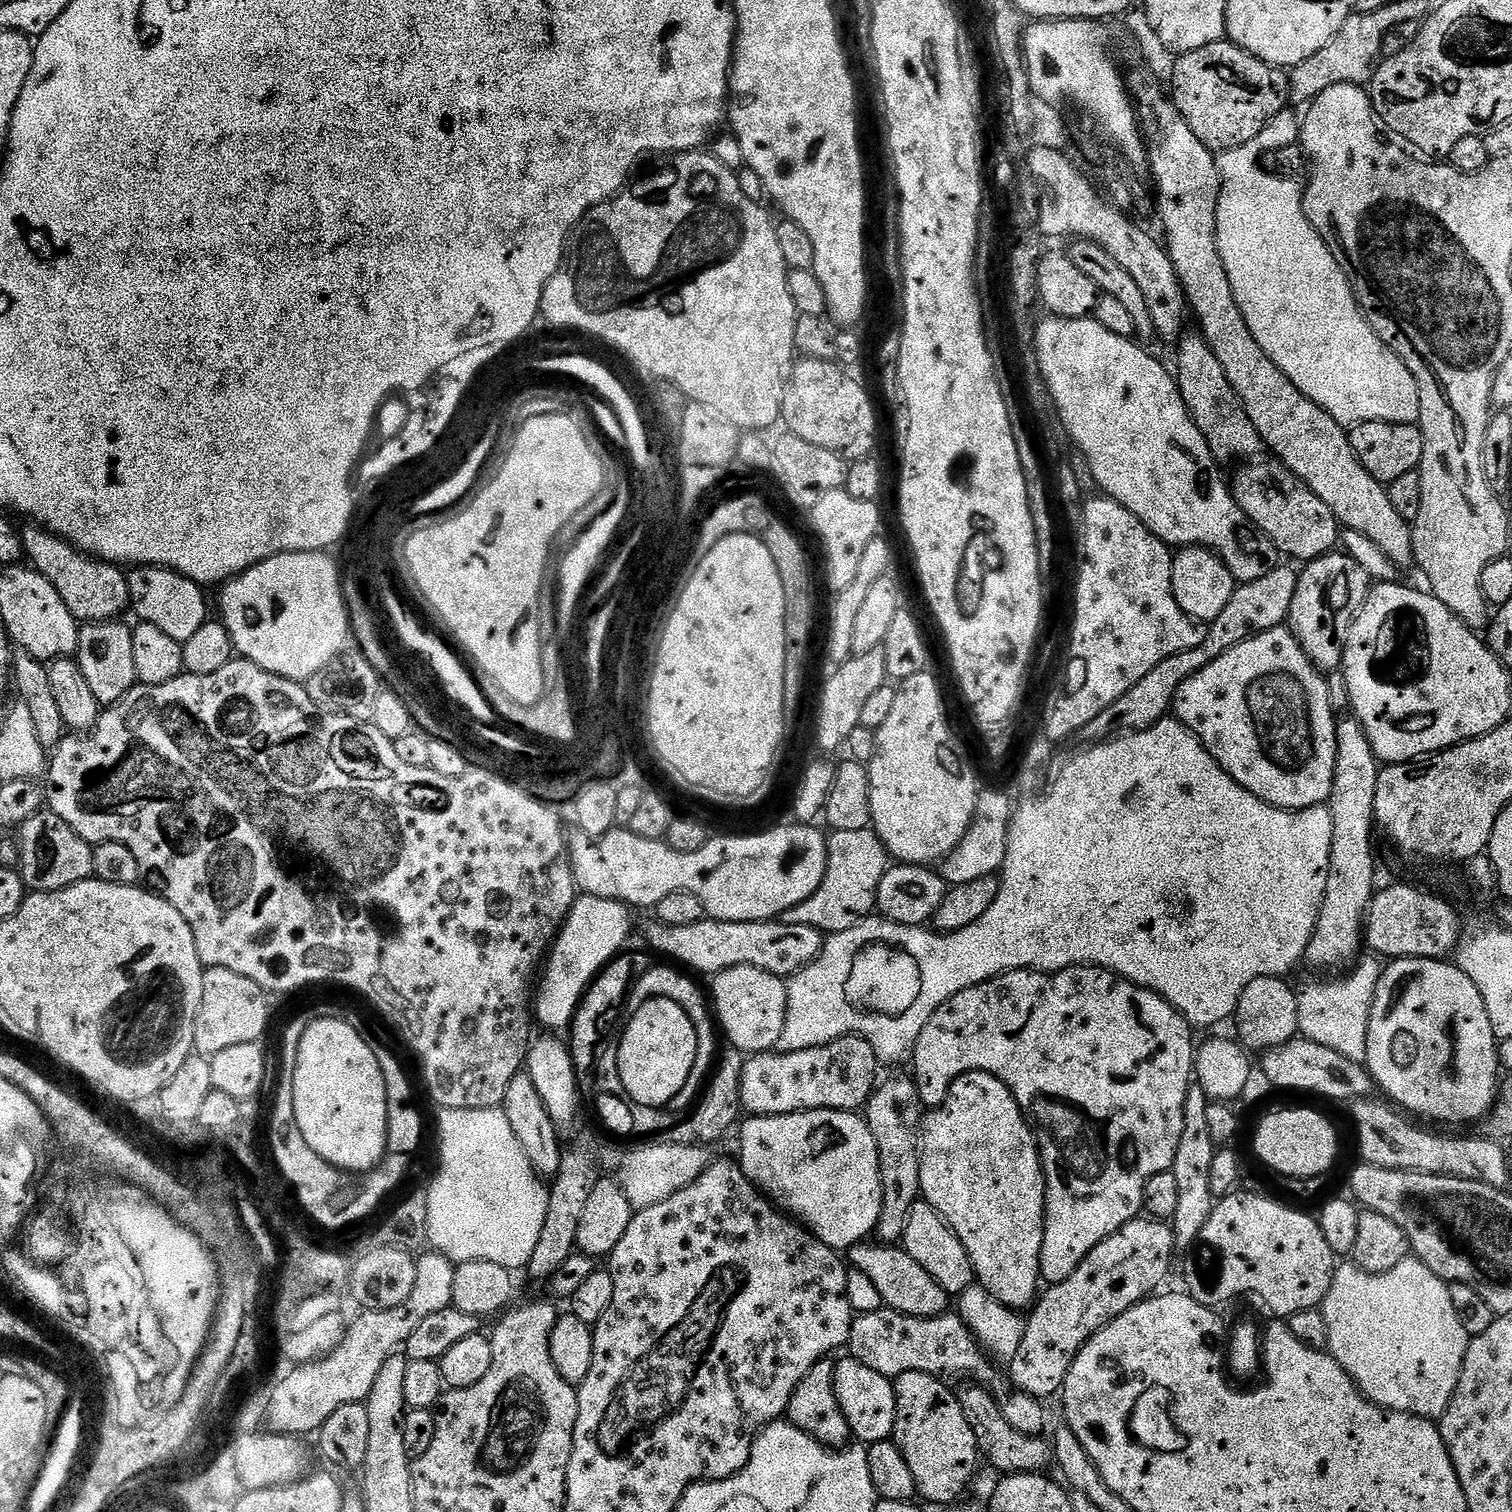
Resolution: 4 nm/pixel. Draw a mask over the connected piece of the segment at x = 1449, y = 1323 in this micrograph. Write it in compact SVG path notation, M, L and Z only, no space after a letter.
M1415 1258L1398 1262L1394 1270L1377 1276L1360 1271L1355 1263L1344 1263L1333 1272L1332 1285L1322 1305L1328 1331L1327 1351L1371 1404L1385 1412L1408 1412L1435 1421L1450 1406L1470 1339L1462 1330L1462 1322L1458 1322L1458 1314L1454 1314L1448 1284Z

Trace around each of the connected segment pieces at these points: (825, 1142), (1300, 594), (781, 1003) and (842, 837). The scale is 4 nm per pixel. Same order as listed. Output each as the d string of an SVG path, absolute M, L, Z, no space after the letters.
M815 1108L781 1116L752 1116L744 1122L738 1128L740 1169L777 1209L791 1214L823 1244L837 1250L850 1249L875 1233L882 1208L882 1180L876 1143L863 1115Z
M1340 550L1307 561L1299 569L1286 627L1318 671L1332 674L1343 665L1344 639L1348 636L1353 618L1364 605L1369 587L1366 570Z
M734 966L730 970L715 973L711 980L712 992L710 988L710 1000L714 1005L714 1016L718 1021L719 1031L723 1035L724 1032L728 1035L729 1041L727 1043L743 1054L773 1051L778 1038L782 1038L782 1030L786 1022L787 983L781 977L754 966Z
M871 827L866 830L838 830L828 836L828 865L822 886L798 906L784 913L783 923L814 926L819 932L831 934L850 930L876 912L878 882L890 867L890 857L880 836Z

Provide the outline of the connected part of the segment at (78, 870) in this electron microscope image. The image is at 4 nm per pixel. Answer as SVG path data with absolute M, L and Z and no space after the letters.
M41 810L18 830L20 845L19 873L25 889L32 892L57 892L66 886L74 886L83 880L93 879L93 845L88 844L78 833L66 826L58 814L51 810Z

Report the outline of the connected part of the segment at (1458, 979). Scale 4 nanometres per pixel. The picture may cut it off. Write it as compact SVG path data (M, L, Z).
M1406 958L1385 963L1374 990L1372 1013L1368 1019L1366 1067L1372 1075L1373 1085L1379 1091L1381 1088L1397 1104L1397 1109L1405 1108L1409 1117L1421 1116L1440 1124L1483 1121L1496 1102L1502 1083L1502 1065L1498 1038L1486 1014L1482 994L1478 994L1478 986L1447 959Z

